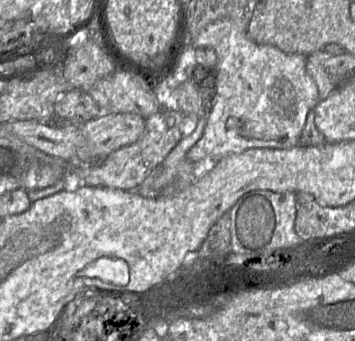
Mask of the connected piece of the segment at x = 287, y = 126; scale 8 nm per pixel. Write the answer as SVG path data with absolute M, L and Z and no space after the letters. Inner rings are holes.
M221 20L212 23L208 26L208 28L212 25L214 25L215 33L209 34L209 48L212 48L215 51L218 60L215 75L215 95L212 98L212 108L208 112L206 126L202 137L188 151L186 155L187 160L195 163L195 179L198 179L202 174L213 167L220 159L233 153L241 153L251 148L289 149L296 146L305 126L309 112L312 111L320 101L318 88L307 70L306 56L300 54L288 54L273 45L258 44L249 38L249 36L247 35L247 30L240 30L231 20Z

